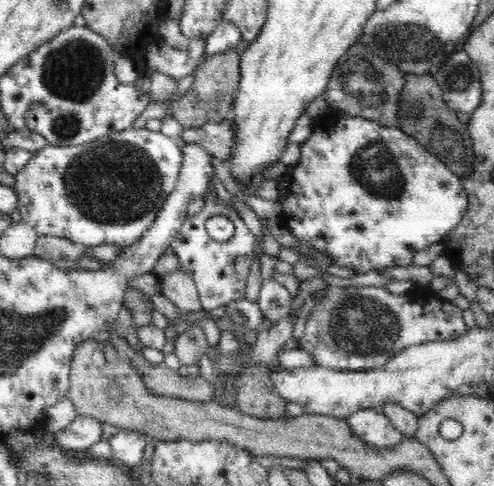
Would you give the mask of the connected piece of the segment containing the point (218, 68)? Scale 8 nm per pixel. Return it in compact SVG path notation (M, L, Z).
M234 49L214 54L212 58L199 62L192 88L181 97L174 97L168 115L174 117L184 129L200 128L206 122L222 122L233 118L233 100L239 90L240 54Z

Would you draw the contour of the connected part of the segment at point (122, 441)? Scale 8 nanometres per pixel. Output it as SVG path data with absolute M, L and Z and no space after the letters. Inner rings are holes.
M120 430L109 437L108 441L112 452L110 462L137 469L142 463L142 454L149 439L148 436L138 431Z

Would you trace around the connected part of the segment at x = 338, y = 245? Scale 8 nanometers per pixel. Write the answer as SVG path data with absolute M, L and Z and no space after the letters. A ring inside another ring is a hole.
M349 115L342 117L340 122L342 124L334 128L344 128L346 138L350 140L350 150L356 150L358 158L350 160L346 154L348 150L326 150L332 154L330 160L314 162L300 144L300 160L287 166L285 173L288 176L288 192L296 198L304 216L290 218L286 228L300 241L326 255L331 264L355 269L358 273L412 265L412 257L418 250L441 242L450 230L455 230L466 214L469 200L461 178L442 160L432 158L412 135L402 129L381 126L366 118Z

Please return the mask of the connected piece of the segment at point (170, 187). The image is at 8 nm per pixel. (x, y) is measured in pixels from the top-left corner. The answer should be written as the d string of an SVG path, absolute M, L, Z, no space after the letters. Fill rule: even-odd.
M131 127L120 132L112 133L106 137L97 138L95 141L87 142L83 145L56 146L49 144L42 150L36 151L36 155L14 176L16 179L14 190L16 195L18 195L18 212L20 212L22 220L26 221L39 235L68 238L68 240L86 245L88 248L104 243L114 243L120 247L120 250L124 250L143 236L147 228L152 224L152 221L157 217L158 211L167 201L168 196L174 192L183 163L183 152L180 151L180 148L176 145L175 139L175 137L166 136L160 131Z

